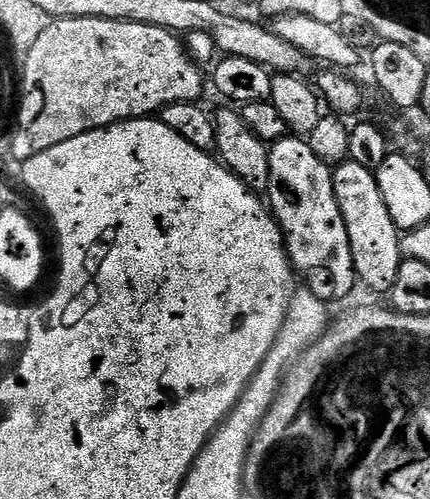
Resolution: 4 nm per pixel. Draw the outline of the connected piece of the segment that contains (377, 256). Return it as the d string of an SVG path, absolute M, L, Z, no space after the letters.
M347 160L345 164L333 169L334 193L340 206L340 214L344 218L344 226L348 230L348 242L352 246L352 262L358 275L361 287L371 288L374 292L388 294L392 286L396 286L396 274L400 274L400 266L404 259L402 255L402 236L396 222L392 222L392 214L388 214L388 206L380 194L380 186L375 169L356 166L356 162Z

